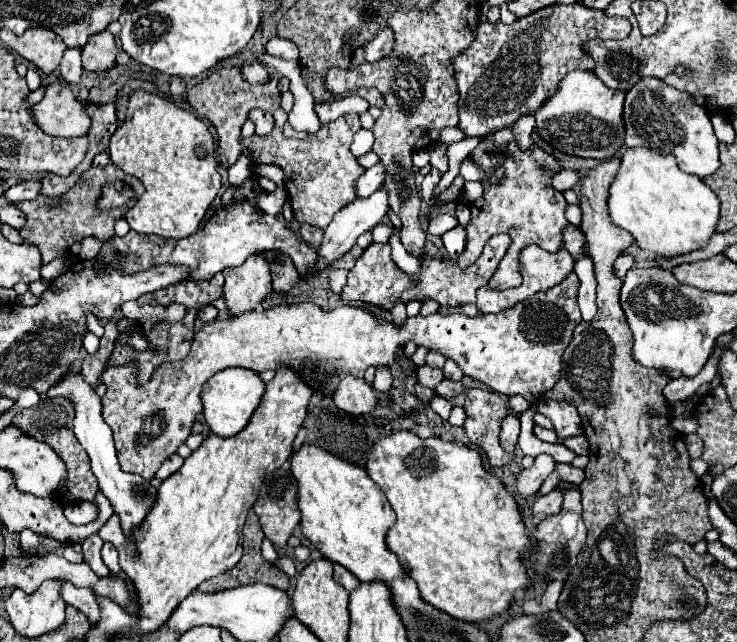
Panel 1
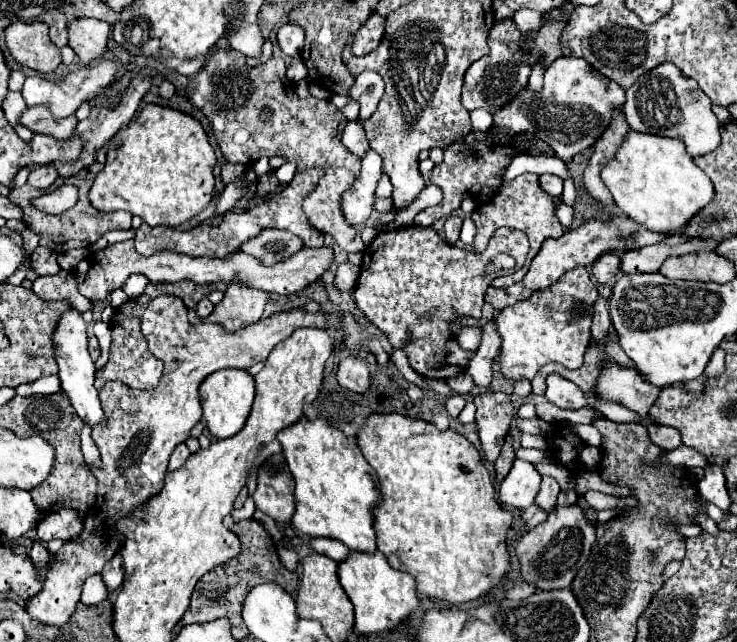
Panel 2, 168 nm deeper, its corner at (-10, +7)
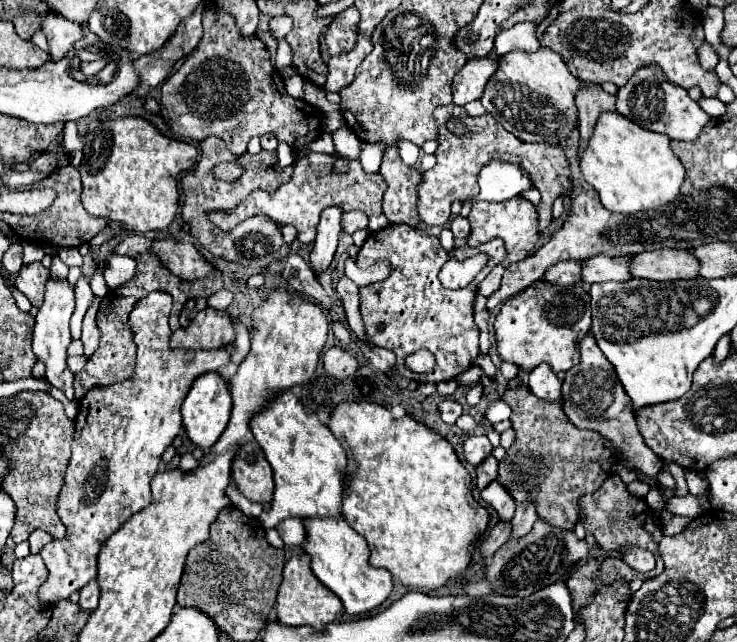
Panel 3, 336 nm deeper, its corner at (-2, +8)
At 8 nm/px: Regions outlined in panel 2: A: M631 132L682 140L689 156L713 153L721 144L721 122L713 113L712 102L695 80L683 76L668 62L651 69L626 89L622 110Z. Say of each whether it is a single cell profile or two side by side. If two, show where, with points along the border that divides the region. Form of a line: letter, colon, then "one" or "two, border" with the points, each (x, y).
A: one

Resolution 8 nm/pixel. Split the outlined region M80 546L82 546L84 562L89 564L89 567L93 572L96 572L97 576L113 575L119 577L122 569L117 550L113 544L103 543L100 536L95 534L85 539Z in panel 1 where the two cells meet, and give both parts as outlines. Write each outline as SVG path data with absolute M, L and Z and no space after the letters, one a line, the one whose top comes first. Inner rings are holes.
M98 534L89 536L89 538L85 539L80 546L82 546L84 562L89 564L91 570L96 572L99 577L109 576L109 569L104 565L100 555L103 546L100 536Z
M109 542L103 543L100 555L101 559L103 559L104 565L107 569L109 569L110 575L119 577L122 569L119 564L117 550L114 548L113 544L110 544Z

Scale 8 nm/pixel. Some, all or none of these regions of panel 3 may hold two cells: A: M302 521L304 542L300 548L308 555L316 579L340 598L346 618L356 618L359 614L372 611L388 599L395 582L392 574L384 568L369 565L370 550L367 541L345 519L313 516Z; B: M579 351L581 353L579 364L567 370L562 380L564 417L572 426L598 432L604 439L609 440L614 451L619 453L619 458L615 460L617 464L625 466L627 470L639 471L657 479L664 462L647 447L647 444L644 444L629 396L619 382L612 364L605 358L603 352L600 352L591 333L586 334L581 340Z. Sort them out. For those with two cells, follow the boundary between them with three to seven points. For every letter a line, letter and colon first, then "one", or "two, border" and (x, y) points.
A: one
B: one

